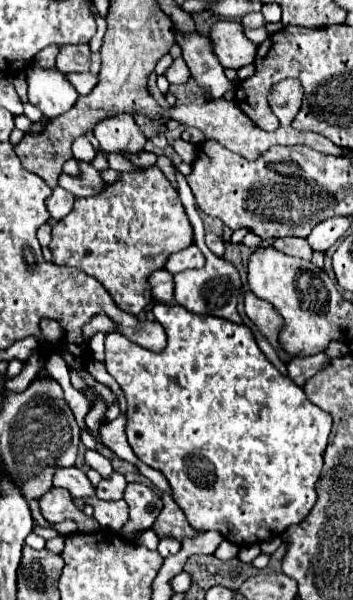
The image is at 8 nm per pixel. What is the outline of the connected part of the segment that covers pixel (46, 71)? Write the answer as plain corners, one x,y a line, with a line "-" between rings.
32,64
26,68
26,82
30,104
40,108
42,114
50,118
70,110
78,98
66,74
62,74
58,68
42,68

